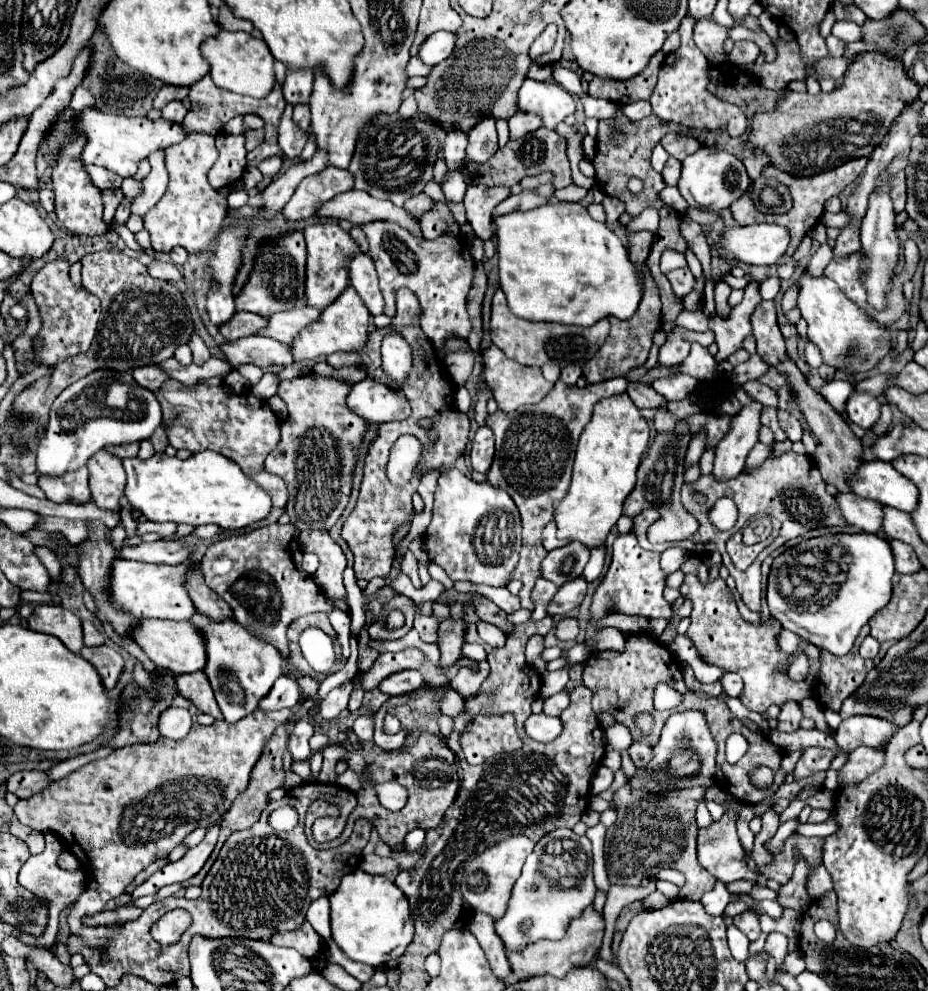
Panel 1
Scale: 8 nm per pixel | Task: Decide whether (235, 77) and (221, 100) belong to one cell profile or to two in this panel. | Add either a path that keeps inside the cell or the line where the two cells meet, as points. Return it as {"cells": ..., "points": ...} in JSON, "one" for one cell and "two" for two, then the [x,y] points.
{"cells":"two","points":[[208,74],[215,82],[215,85],[233,91],[233,93],[256,98],[266,97],[276,82]]}

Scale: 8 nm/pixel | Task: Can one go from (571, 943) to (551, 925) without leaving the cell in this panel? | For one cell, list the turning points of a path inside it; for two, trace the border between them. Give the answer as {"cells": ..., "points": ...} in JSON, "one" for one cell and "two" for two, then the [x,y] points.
{"cells":"two","points":[[530,943],[537,942],[541,939],[562,939],[566,935],[570,922],[573,919],[575,919],[575,917],[580,917],[581,915]]}

